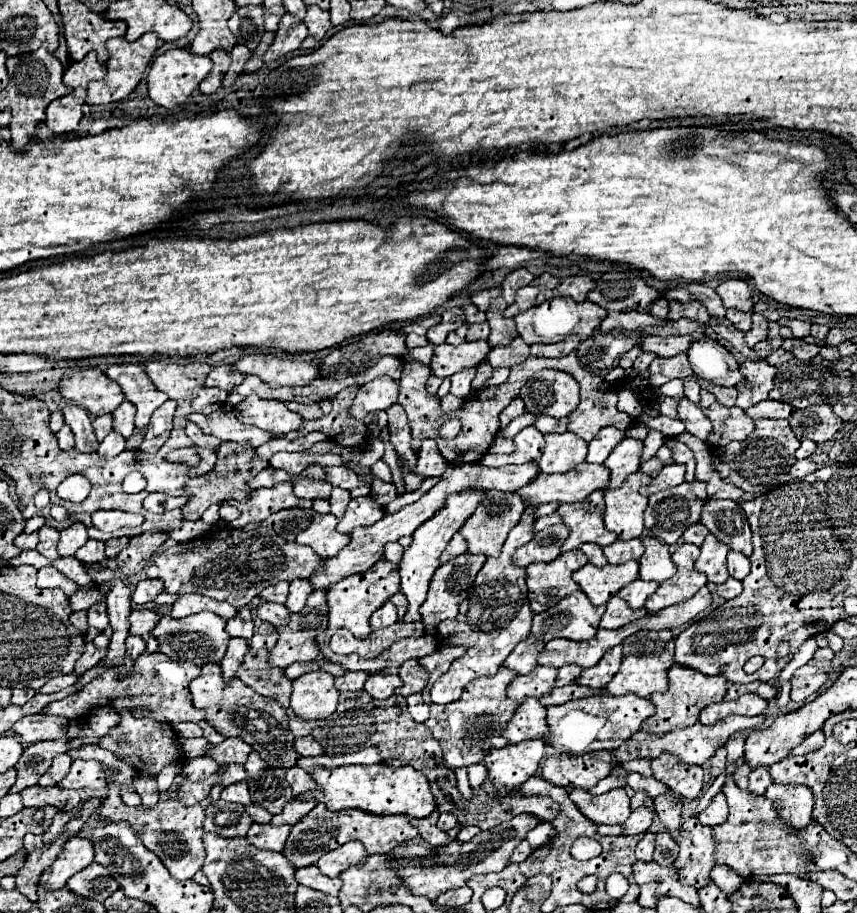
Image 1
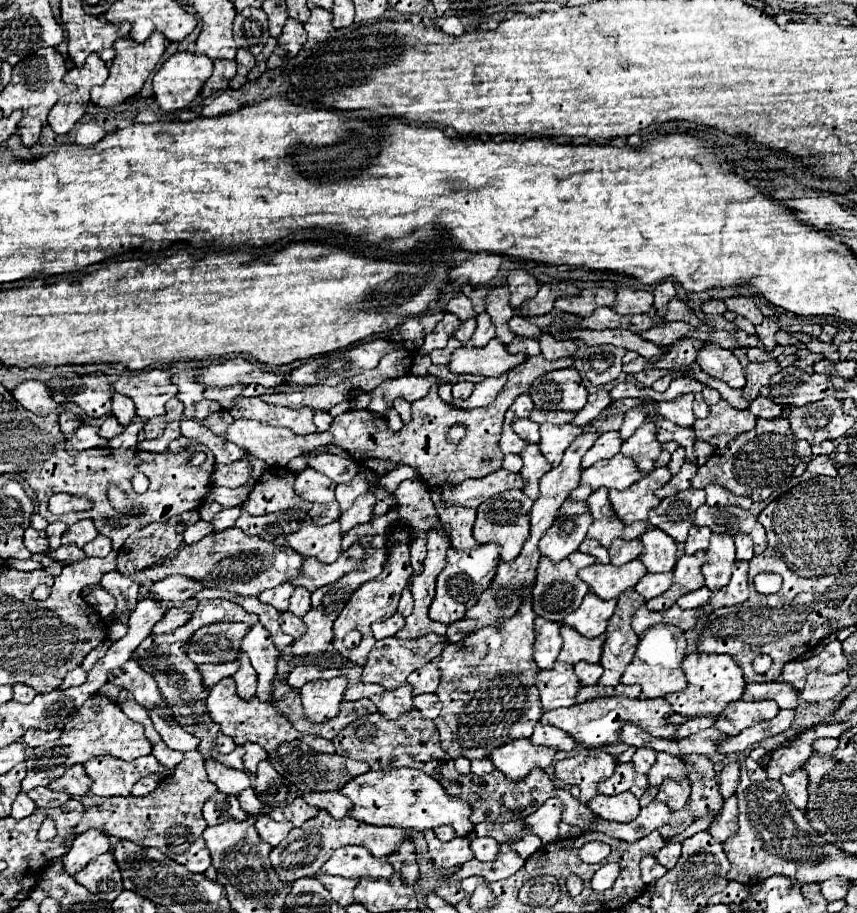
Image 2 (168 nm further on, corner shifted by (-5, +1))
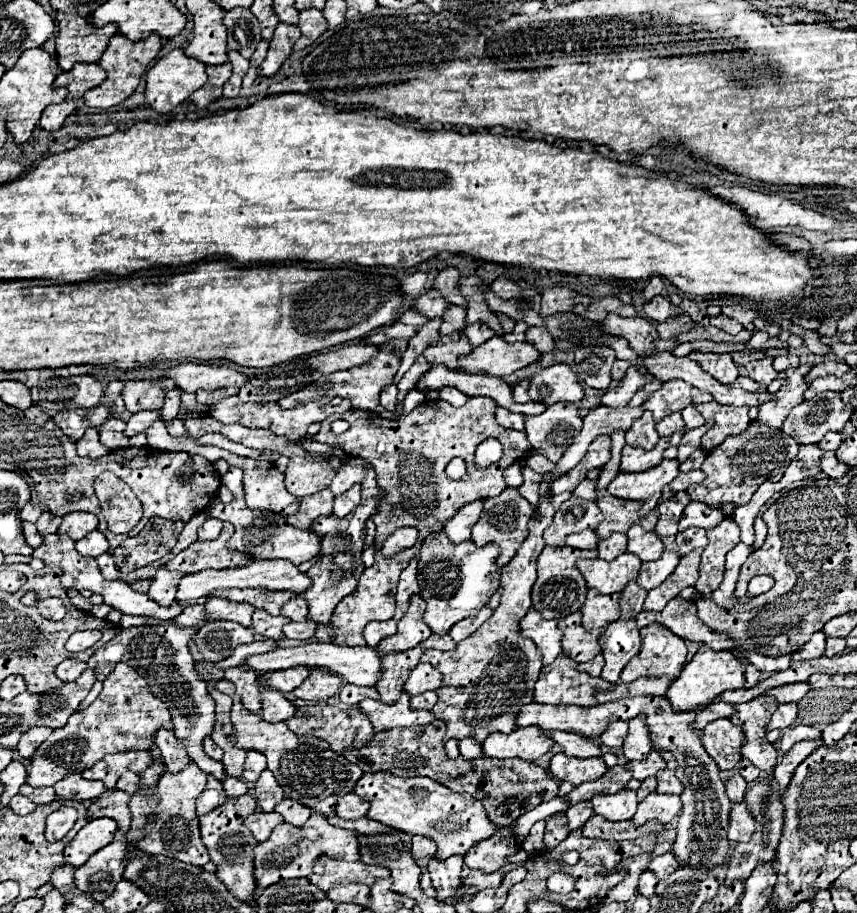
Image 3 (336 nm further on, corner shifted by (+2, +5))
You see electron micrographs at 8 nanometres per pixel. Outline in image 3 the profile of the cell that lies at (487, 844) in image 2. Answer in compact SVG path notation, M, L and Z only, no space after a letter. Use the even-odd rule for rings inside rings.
M493 834L489 840L481 840L465 854L465 864L469 868L479 868L483 872L495 872L505 866L505 856L519 850L517 842L509 834Z

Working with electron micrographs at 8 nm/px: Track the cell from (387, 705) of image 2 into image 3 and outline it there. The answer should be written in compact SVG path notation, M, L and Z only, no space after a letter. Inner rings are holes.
M403 692L399 700L395 700L393 704L383 704L381 700L363 700L359 706L369 716L377 732L385 728L395 728L395 726L405 728L413 724L429 724L435 720L435 716L431 716L425 710L411 710L407 692Z

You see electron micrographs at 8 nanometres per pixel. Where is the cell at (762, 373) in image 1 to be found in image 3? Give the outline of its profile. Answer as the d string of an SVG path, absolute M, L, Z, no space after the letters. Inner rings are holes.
M773 358L749 362L745 368L747 368L747 376L753 378L755 382L759 382L759 384L769 384L771 380L777 378L777 370L773 368Z

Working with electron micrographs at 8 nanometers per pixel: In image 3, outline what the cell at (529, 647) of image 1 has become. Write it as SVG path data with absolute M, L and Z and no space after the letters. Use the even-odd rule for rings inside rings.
M535 608L521 620L521 634L537 644L545 666L561 654L561 630L557 628L557 620L545 620Z

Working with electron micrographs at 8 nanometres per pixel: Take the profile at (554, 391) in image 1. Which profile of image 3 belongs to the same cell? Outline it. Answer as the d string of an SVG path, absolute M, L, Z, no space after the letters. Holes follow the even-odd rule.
M553 364L531 378L529 396L545 406L553 406L557 402L577 404L583 398L583 388L569 364Z

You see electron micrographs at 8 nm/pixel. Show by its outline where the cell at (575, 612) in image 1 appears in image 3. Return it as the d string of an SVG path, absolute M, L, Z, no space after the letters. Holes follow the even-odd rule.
M589 590L587 598L581 606L581 616L583 616L583 628L593 630L593 628L603 628L605 624L617 620L619 616L619 606L617 606L619 594L599 594Z

